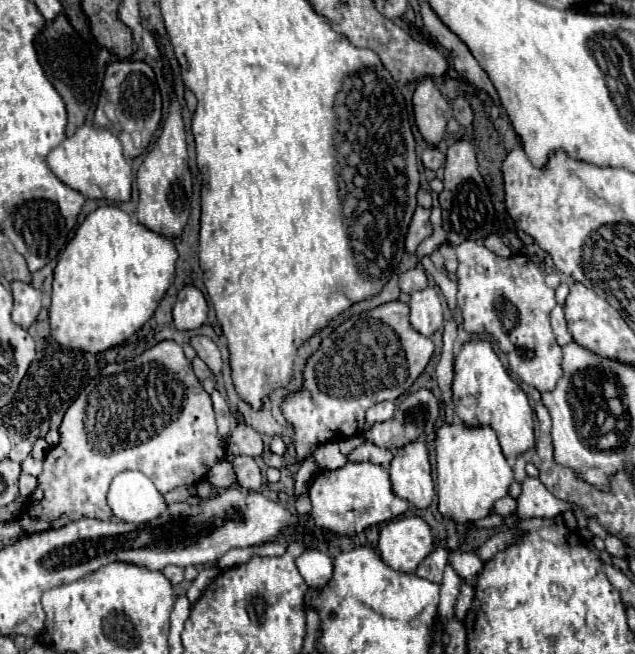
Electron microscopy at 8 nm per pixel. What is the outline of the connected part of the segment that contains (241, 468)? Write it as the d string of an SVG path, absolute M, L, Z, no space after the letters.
M238 455L238 457L234 457L232 465L234 465L234 469L236 469L240 487L244 487L244 489L248 489L248 491L258 491L258 489L260 489L260 485L262 485L262 475L260 475L260 469L258 469L258 465L256 465L256 461L254 461L252 457Z

